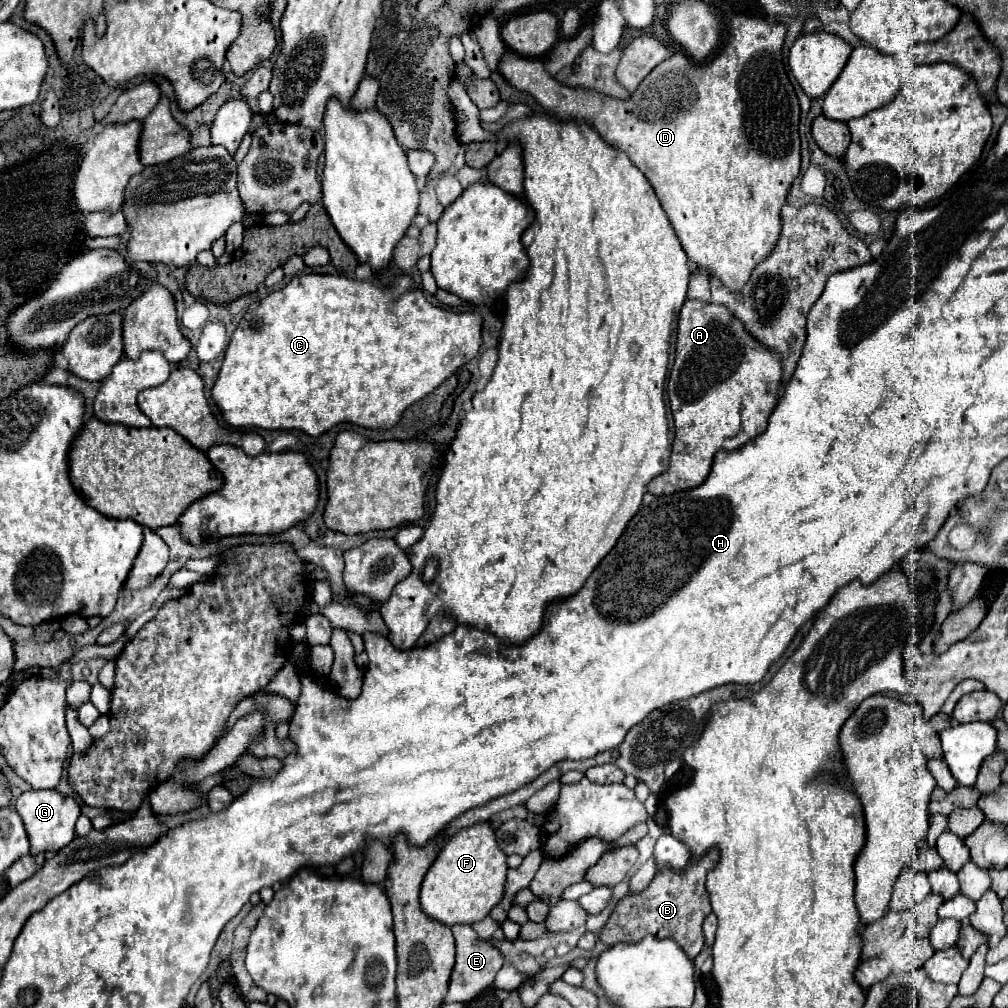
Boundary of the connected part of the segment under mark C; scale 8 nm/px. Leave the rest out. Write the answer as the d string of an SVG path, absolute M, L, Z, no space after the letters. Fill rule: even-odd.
M302 274L248 306L230 338L212 398L232 426L302 430L310 436L320 436L340 422L392 428L408 406L468 364L480 344L482 316L478 312L454 312L432 304L406 274L396 276L388 286L338 274Z

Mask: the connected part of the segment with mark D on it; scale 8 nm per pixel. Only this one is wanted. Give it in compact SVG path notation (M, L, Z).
M732 16L730 42L720 56L708 64L696 66L688 56L678 52L664 64L658 64L626 100L590 88L564 86L546 74L542 60L526 60L516 52L508 52L498 70L512 86L532 94L550 116L586 122L604 142L626 152L654 186L688 260L708 276L716 276L728 290L740 292L752 270L776 248L782 234L780 208L792 182L800 174L800 108L790 74L786 74L782 64L784 34L784 24Z

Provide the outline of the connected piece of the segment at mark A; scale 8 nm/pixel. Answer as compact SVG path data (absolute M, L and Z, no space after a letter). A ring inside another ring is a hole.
M686 300L678 320L678 344L676 360L670 372L668 386L676 386L676 393L670 392L670 406L674 418L675 438L666 472L658 474L650 484L648 492L654 496L666 496L680 490L700 486L710 474L712 460L718 450L738 450L748 440L764 432L768 416L776 408L776 396L780 388L780 356L772 354L760 342L756 342L744 326L730 316L724 306L706 304L700 300Z

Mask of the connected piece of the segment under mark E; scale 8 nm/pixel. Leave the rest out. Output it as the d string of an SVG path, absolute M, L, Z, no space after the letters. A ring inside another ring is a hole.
M454 924L452 934L454 934L454 940L456 940L456 964L452 968L448 992L446 992L444 1000L442 1000L442 1004L450 1004L450 1002L466 1004L494 982L494 976L502 968L504 958L502 958L500 950L492 942L482 940L472 930L472 926L468 926L468 924Z

